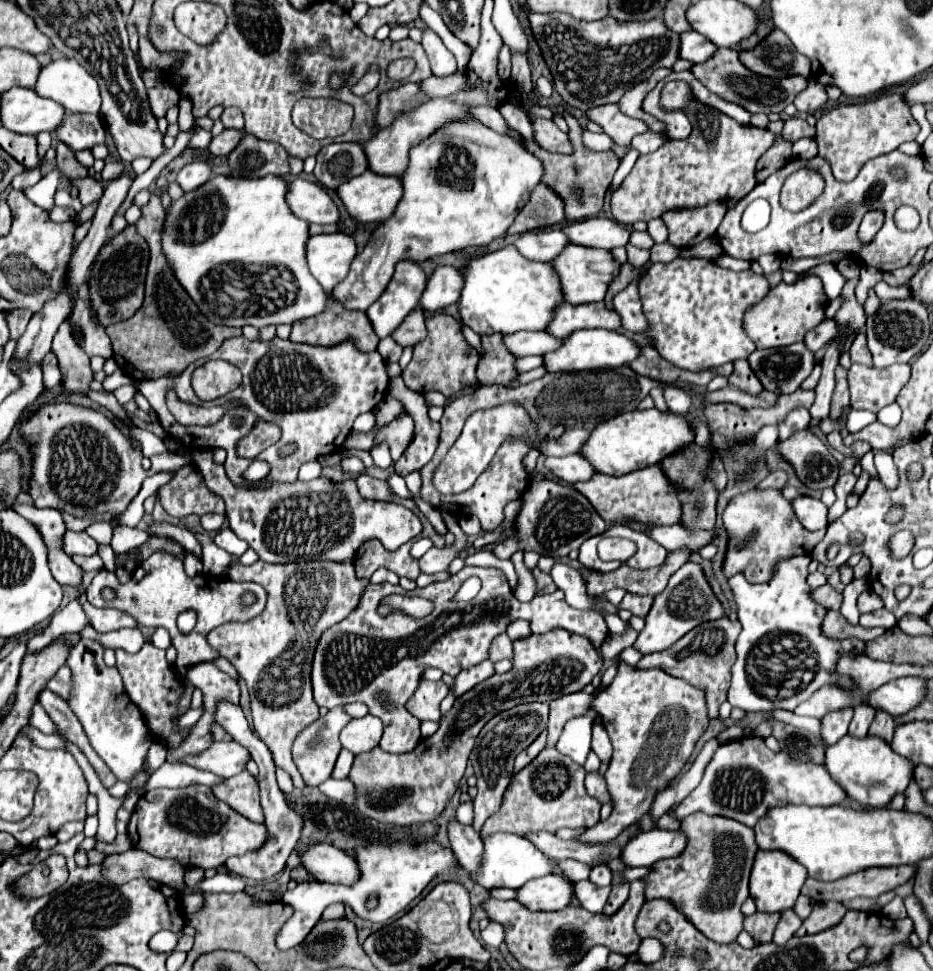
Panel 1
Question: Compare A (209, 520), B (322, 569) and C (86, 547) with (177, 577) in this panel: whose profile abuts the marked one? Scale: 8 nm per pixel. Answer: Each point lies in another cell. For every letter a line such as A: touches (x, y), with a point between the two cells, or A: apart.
A: apart
B: touches (238, 620)
C: apart

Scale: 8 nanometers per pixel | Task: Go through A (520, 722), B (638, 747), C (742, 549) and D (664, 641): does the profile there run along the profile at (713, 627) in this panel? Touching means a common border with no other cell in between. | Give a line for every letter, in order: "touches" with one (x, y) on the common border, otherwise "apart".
A: apart
B: touches (674, 677)
C: apart
D: touches (682, 636)

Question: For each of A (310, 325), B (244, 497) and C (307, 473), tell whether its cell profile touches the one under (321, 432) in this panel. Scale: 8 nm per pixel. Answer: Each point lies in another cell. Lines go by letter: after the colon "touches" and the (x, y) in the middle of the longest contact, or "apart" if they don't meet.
A: touches (332, 346)
B: touches (234, 482)
C: touches (302, 464)

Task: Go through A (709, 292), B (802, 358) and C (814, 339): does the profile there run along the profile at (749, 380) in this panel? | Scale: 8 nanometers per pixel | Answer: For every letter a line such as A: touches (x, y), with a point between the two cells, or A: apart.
A: touches (740, 358)
B: touches (755, 375)
C: apart

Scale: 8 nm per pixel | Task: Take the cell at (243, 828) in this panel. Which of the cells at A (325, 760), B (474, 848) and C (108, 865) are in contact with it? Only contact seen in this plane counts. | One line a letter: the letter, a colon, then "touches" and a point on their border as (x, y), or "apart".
A: apart
B: apart
C: touches (160, 857)

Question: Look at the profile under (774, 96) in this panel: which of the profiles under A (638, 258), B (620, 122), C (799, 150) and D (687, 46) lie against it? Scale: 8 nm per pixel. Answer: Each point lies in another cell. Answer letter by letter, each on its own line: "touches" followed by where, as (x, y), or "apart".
A: apart
B: apart
C: apart
D: touches (706, 58)

